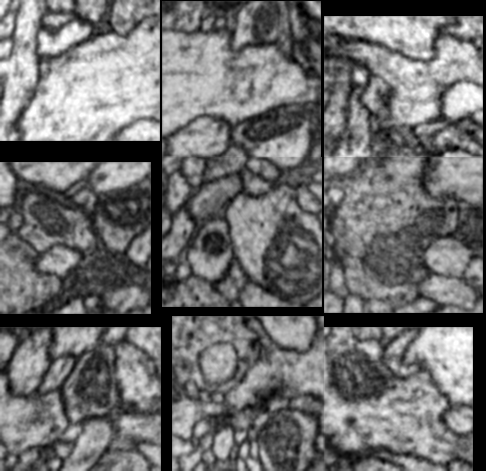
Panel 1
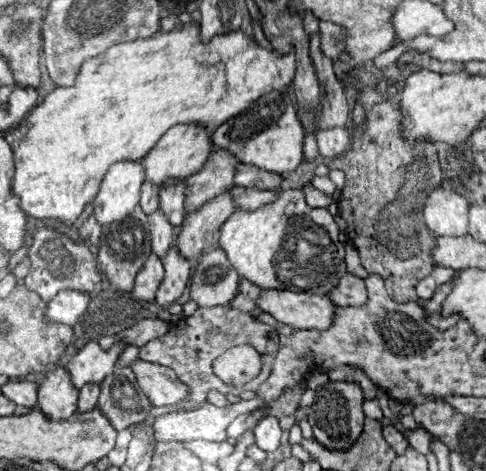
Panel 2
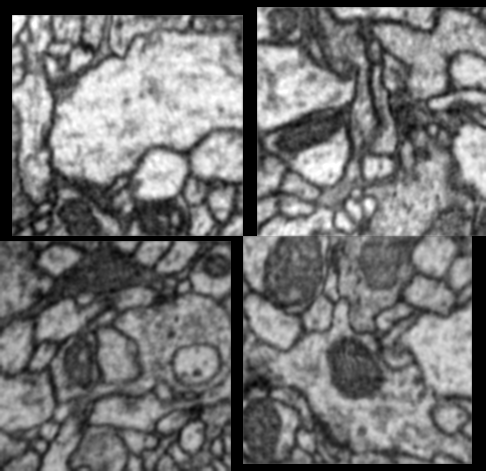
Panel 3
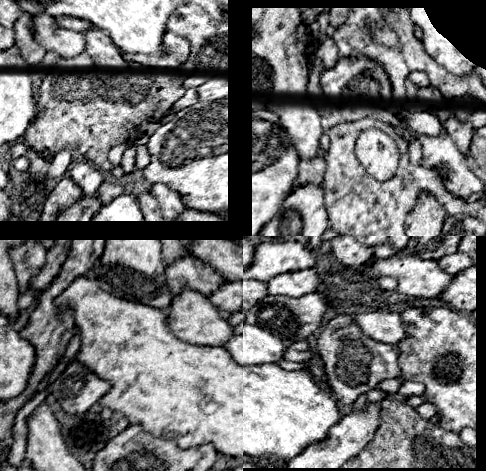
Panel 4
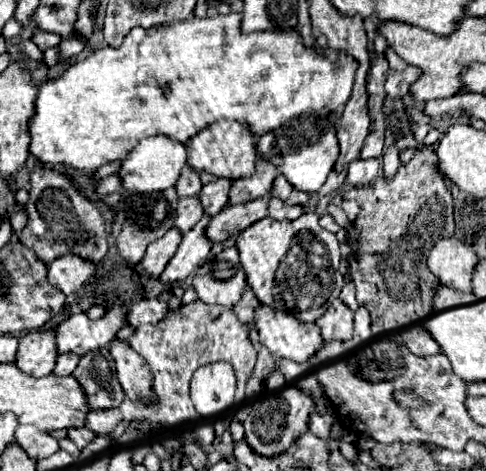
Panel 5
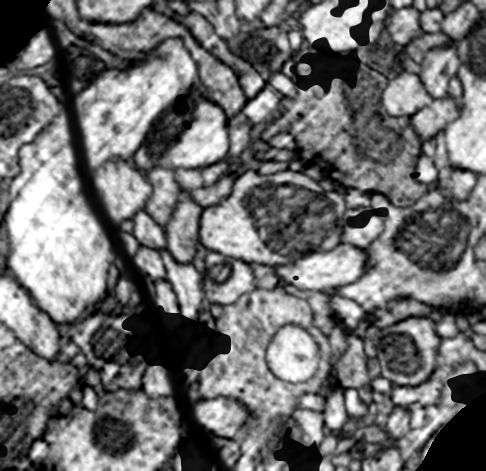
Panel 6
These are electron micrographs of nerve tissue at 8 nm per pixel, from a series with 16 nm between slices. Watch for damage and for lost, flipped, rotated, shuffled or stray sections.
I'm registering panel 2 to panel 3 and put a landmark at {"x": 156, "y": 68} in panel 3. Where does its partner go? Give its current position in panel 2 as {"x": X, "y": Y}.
{"x": 118, "y": 83}

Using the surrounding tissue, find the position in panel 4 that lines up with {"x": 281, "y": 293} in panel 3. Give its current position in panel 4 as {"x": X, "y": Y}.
{"x": 271, "y": 135}

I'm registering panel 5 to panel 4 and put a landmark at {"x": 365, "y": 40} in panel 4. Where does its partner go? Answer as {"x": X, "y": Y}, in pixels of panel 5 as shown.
{"x": 298, "y": 464}

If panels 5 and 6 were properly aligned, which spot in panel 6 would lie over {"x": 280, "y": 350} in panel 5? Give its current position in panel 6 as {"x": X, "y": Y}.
{"x": 326, "y": 283}

